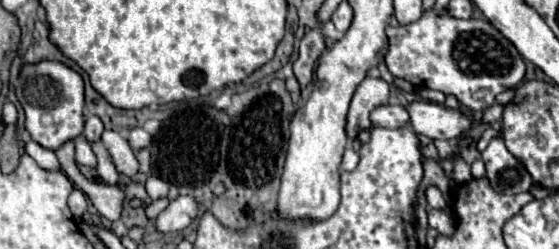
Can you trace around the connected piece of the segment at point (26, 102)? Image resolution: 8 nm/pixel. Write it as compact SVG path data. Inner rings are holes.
M54 60L22 64L18 74L18 100L26 114L26 130L34 142L48 150L60 148L66 140L82 134L84 128L84 80L82 76Z

